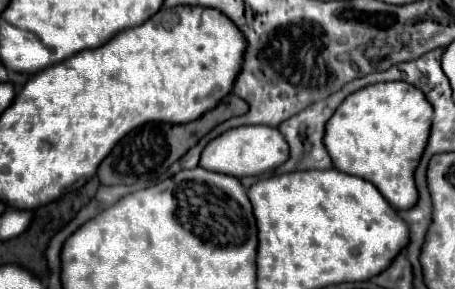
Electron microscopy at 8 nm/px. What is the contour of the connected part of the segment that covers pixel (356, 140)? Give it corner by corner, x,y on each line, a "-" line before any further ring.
405,81
369,85
337,107
325,125
323,143
335,169
373,183
395,209
409,209
417,201
413,171
429,137
431,115
425,95

